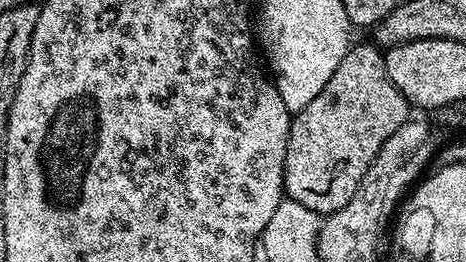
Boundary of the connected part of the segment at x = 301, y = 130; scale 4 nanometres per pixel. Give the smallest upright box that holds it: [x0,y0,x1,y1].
[285,41,410,217]

